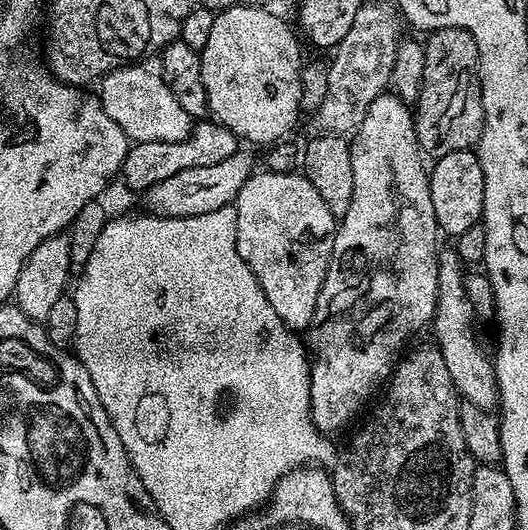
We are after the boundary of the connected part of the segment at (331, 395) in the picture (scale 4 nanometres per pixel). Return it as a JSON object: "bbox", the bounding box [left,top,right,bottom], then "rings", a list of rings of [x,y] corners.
{"bbox":[309,92,441,430],"rings":[[[384,92],[369,106],[365,120],[361,120],[358,130],[350,139],[351,155],[353,156],[353,204],[349,204],[349,212],[338,219],[335,231],[335,243],[331,253],[331,263],[325,272],[325,280],[321,284],[321,292],[317,296],[317,312],[309,327],[311,346],[309,345],[309,369],[311,372],[311,419],[316,429],[343,430],[359,414],[359,409],[380,393],[381,387],[390,379],[391,371],[400,357],[403,345],[435,317],[435,307],[438,300],[438,258],[441,249],[441,231],[433,216],[433,196],[429,196],[429,170],[425,163],[425,155],[419,149],[415,120],[408,103],[400,100],[394,92]]]}

